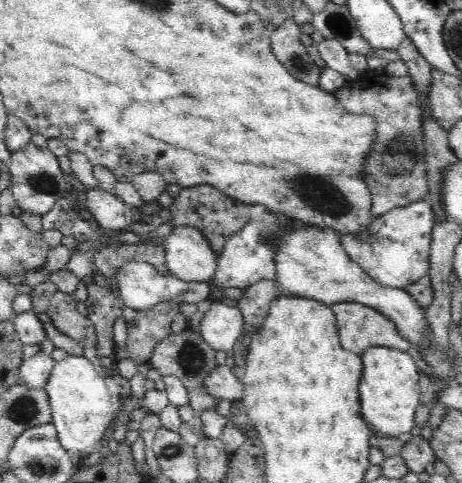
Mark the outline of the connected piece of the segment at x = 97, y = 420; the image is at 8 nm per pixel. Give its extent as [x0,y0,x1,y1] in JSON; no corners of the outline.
[45,355,116,454]

